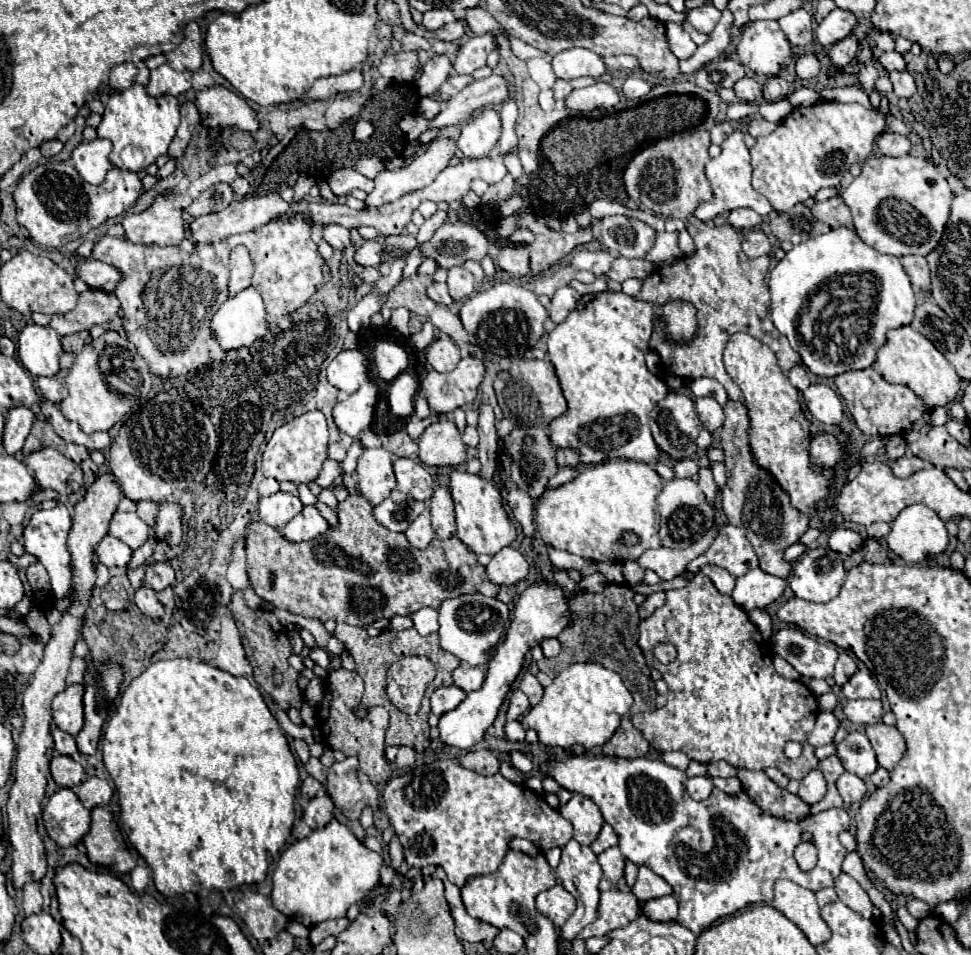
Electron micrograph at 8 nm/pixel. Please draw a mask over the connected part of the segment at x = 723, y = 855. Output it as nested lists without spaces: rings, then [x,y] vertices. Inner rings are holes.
[[[568,756],[558,762],[550,762],[542,766],[542,770],[552,776],[560,786],[564,786],[570,792],[578,792],[582,796],[588,796],[598,804],[604,820],[614,828],[618,836],[618,846],[630,862],[638,866],[646,866],[658,876],[662,876],[672,888],[674,896],[680,906],[678,922],[686,928],[690,928],[696,936],[712,926],[712,922],[722,920],[724,916],[730,916],[748,904],[760,904],[760,902],[772,902],[774,898],[774,884],[780,878],[788,878],[796,882],[798,886],[804,886],[812,892],[818,892],[822,888],[832,886],[834,878],[842,872],[842,860],[846,856],[844,846],[838,842],[838,834],[842,830],[848,830],[850,818],[844,808],[830,808],[818,814],[812,814],[806,820],[790,822],[784,818],[770,816],[762,812],[746,792],[740,792],[740,796],[730,796],[718,788],[708,796],[708,800],[696,802],[686,792],[686,772],[668,766],[662,760],[648,760],[648,758],[636,758],[636,760],[622,760],[622,758],[608,758],[608,756]],[[802,832],[812,834],[812,842],[818,848],[818,864],[810,872],[802,872],[794,860],[794,850],[802,840]]]

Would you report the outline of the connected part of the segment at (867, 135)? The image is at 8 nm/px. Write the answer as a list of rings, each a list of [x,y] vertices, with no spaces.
[[[820,102],[808,108],[794,108],[778,128],[762,138],[756,138],[752,154],[752,186],[756,192],[768,198],[772,208],[782,214],[788,212],[798,202],[812,198],[820,188],[834,188],[842,182],[844,174],[850,170],[852,164],[862,164],[874,150],[876,138],[888,130],[886,116],[880,110],[864,108],[862,104],[840,104],[840,102]]]

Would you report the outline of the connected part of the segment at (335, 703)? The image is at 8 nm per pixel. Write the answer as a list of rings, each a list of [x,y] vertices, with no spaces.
[[[338,668],[330,672],[324,684],[324,698],[318,708],[320,730],[322,730],[326,744],[332,750],[342,750],[346,756],[358,756],[360,770],[368,778],[372,778],[372,782],[378,786],[378,784],[386,784],[392,776],[390,764],[384,756],[384,748],[386,748],[384,732],[388,728],[388,710],[382,706],[374,706],[370,708],[366,720],[358,720],[354,716],[354,708],[360,704],[362,692],[364,692],[364,682],[358,672],[352,672],[346,668]]]

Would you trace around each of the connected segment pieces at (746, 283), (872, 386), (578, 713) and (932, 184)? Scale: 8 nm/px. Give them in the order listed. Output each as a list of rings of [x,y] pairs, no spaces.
[[[692,214],[686,218],[686,230],[694,238],[696,252],[692,256],[680,258],[678,262],[674,262],[670,266],[654,270],[644,280],[642,290],[636,298],[648,300],[648,302],[658,302],[658,304],[662,304],[666,300],[684,298],[696,306],[700,330],[698,330],[696,338],[692,340],[692,344],[684,346],[684,344],[670,344],[666,340],[664,324],[658,324],[654,328],[652,340],[650,340],[650,350],[654,350],[660,356],[664,370],[668,374],[674,374],[680,378],[690,378],[690,380],[696,380],[702,376],[716,378],[726,388],[730,400],[738,400],[738,402],[746,404],[740,388],[732,382],[732,378],[728,376],[728,372],[724,370],[724,364],[722,364],[724,346],[734,332],[746,332],[746,334],[754,336],[756,340],[764,342],[766,346],[770,346],[776,352],[778,366],[782,368],[784,374],[788,374],[790,368],[802,364],[800,354],[796,350],[792,350],[786,336],[782,336],[770,320],[770,290],[766,284],[766,274],[772,264],[772,258],[770,256],[748,258],[742,252],[740,234],[730,224],[710,226]]]
[[[872,366],[864,370],[844,372],[834,378],[838,392],[842,394],[850,414],[854,416],[858,428],[870,436],[890,436],[890,434],[906,434],[910,430],[920,430],[924,424],[930,422],[930,408],[906,386],[886,382]]]
[[[592,662],[570,664],[548,688],[544,688],[542,700],[530,708],[522,726],[524,730],[536,730],[542,746],[558,746],[564,750],[582,746],[584,750],[590,750],[612,738],[620,726],[620,718],[630,710],[630,706],[632,696],[616,672]]]
[[[870,156],[862,172],[840,194],[854,216],[858,236],[874,250],[892,256],[926,256],[942,238],[950,218],[952,192],[932,162],[920,156]]]

